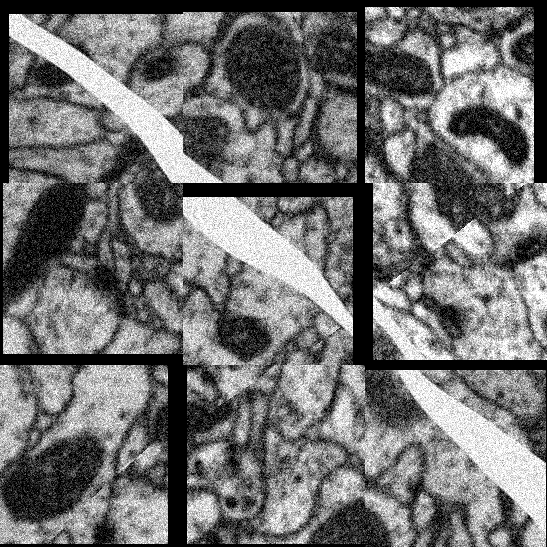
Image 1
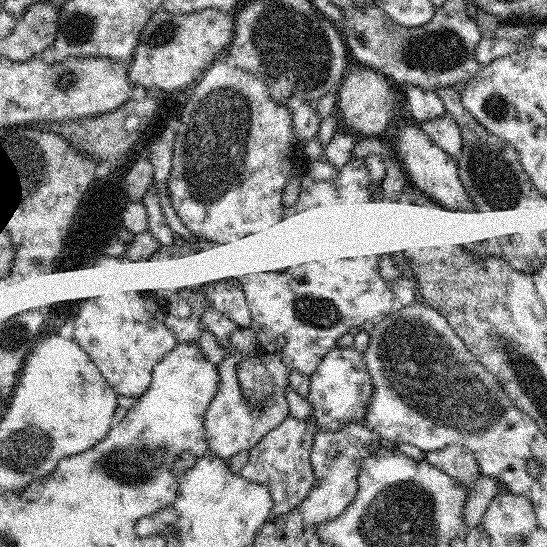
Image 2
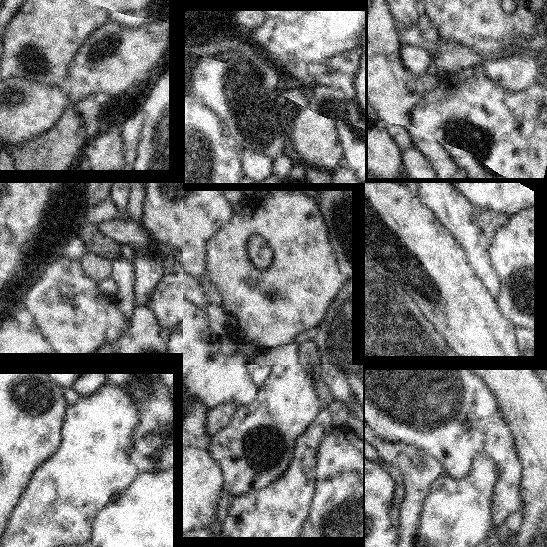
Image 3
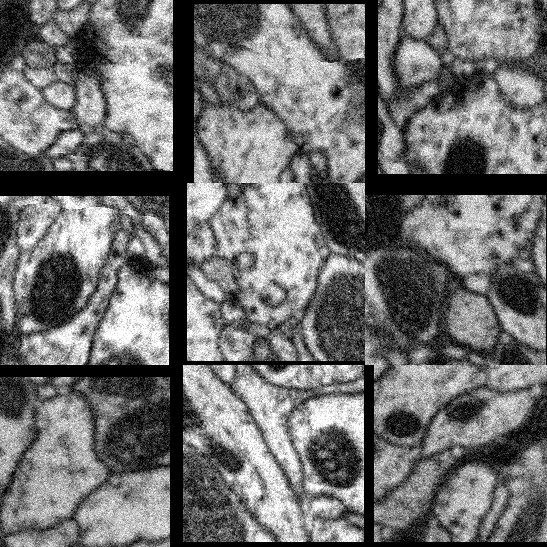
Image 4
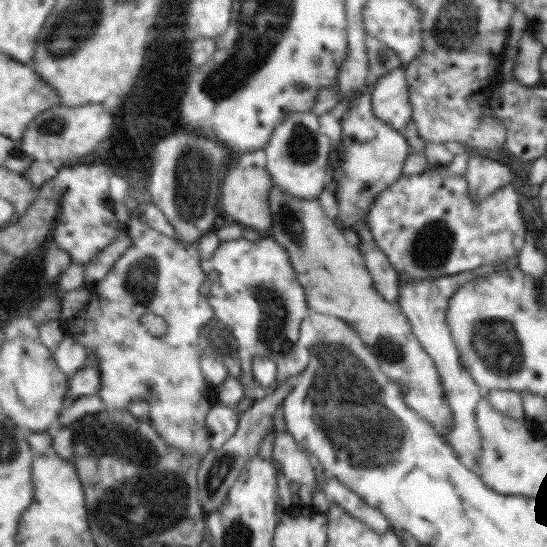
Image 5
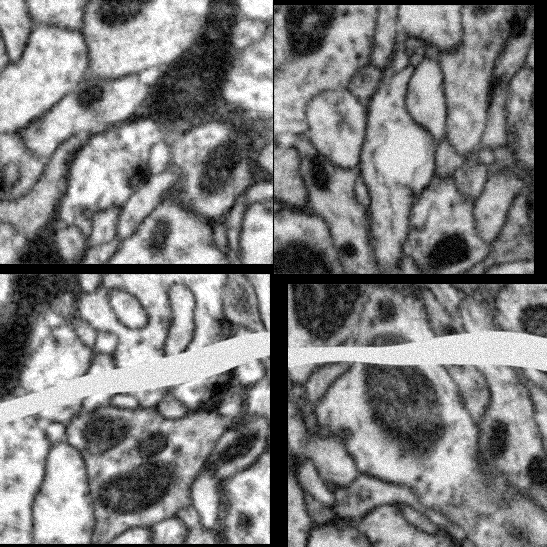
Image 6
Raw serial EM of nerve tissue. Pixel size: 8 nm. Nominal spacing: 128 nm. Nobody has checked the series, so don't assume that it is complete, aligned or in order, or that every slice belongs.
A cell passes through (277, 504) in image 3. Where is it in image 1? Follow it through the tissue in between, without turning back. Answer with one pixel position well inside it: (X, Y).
(293, 474)

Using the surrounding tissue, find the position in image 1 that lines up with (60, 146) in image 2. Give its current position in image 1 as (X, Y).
(20, 180)

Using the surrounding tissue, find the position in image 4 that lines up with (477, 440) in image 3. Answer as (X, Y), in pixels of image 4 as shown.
(296, 69)

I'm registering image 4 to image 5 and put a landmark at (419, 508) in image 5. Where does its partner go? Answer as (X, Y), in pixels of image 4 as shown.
(283, 74)

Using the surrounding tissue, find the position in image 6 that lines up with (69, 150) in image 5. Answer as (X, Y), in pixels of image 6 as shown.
(110, 116)

